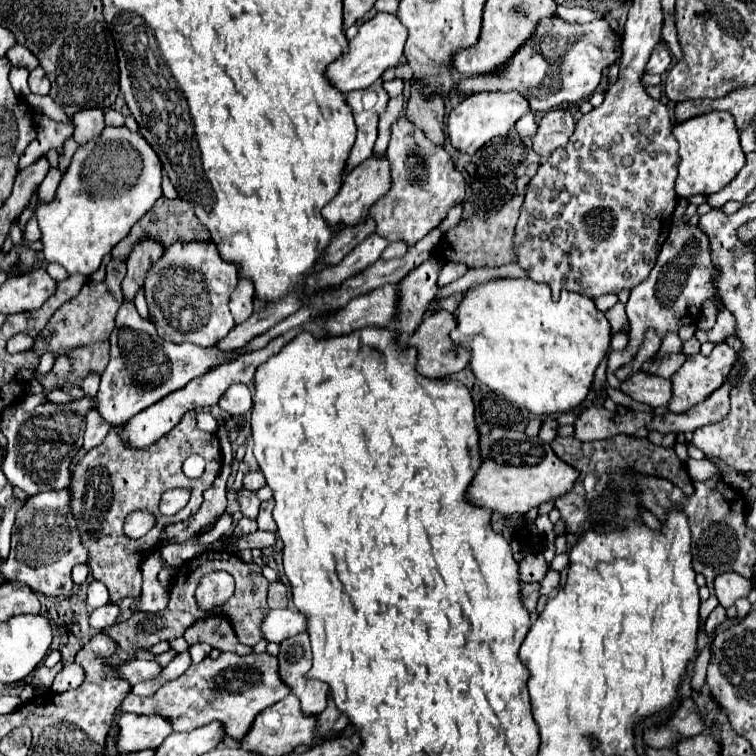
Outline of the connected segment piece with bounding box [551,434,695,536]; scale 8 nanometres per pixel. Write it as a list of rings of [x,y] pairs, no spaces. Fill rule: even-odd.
[[[619,434],[607,440],[579,442],[573,436],[569,436],[569,438],[555,438],[551,442],[551,448],[563,462],[575,466],[581,472],[573,492],[561,496],[555,502],[561,512],[561,520],[565,524],[567,534],[573,532],[575,536],[581,536],[589,528],[605,534],[607,530],[617,530],[619,524],[641,522],[641,510],[645,510],[645,506],[639,500],[641,490],[635,482],[635,474],[665,478],[675,486],[679,486],[685,492],[685,496],[691,496],[695,492],[691,478],[685,472],[687,468],[677,458],[675,450],[655,446],[649,438]]]

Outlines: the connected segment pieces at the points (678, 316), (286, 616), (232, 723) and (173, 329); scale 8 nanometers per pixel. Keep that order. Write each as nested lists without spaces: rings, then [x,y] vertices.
[[[679,200],[667,242],[661,248],[655,268],[645,282],[631,290],[629,302],[625,304],[631,340],[625,350],[609,352],[609,374],[615,374],[615,370],[623,368],[637,356],[647,330],[655,330],[657,336],[663,338],[669,332],[679,332],[683,324],[697,324],[697,314],[701,312],[703,302],[715,296],[715,262],[711,258],[711,244],[707,242],[707,234],[703,234],[699,226],[691,226],[687,220],[681,220],[687,204],[687,200]]]
[[[271,610],[267,618],[261,624],[263,638],[267,642],[283,642],[285,638],[291,638],[295,634],[301,634],[307,630],[307,618],[299,614],[299,610]]]
[[[219,652],[217,656],[207,656],[199,664],[191,664],[189,670],[177,680],[165,682],[157,694],[141,698],[127,694],[121,710],[135,714],[163,714],[173,722],[175,732],[189,732],[197,726],[205,726],[213,720],[219,720],[225,726],[227,736],[243,738],[251,730],[251,720],[255,716],[283,700],[291,694],[291,688],[279,678],[279,660],[267,652],[239,656],[231,652]]]
[[[179,242],[169,246],[145,278],[145,298],[159,336],[165,342],[213,346],[235,326],[227,304],[237,282],[237,268],[219,256],[213,242]]]

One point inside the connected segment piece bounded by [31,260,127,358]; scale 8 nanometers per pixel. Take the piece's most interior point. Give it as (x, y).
(89, 318)

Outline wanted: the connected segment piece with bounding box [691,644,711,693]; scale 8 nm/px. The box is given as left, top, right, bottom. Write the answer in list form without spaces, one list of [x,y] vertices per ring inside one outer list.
[[[710,644],[705,649],[699,650],[698,655],[695,657],[695,665],[693,669],[692,688],[698,693],[699,688],[705,684],[706,671],[711,659]]]

